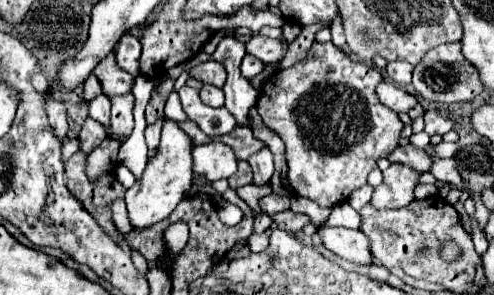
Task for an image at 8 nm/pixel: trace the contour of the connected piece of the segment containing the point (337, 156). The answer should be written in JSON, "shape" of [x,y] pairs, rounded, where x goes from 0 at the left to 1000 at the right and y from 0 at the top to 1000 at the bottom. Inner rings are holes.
{"shape":[[[636,139],[611,207],[559,241],[530,288],[518,369],[530,410],[555,437],[579,492],[583,627],[591,654],[632,675],[648,702],[696,688],[717,641],[741,627],[745,586],[761,573],[761,539],[781,532],[806,498],[818,417],[765,342],[761,288],[769,275],[773,254],[765,234],[713,207],[672,139]],[[640,349],[660,363],[648,403],[636,390]],[[636,410],[644,417],[640,464]],[[636,498],[648,525],[636,525]],[[680,498],[692,505],[680,512]]]}

